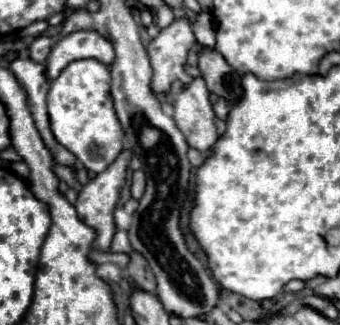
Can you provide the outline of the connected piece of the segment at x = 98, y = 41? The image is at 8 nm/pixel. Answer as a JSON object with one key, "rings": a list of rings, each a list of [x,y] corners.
{"rings":[[[76,31],[60,39],[56,45],[56,51],[50,51],[50,57],[46,59],[46,77],[54,81],[62,69],[78,59],[98,59],[104,65],[114,63],[114,47],[110,47],[108,39],[102,39],[96,31]]]}

